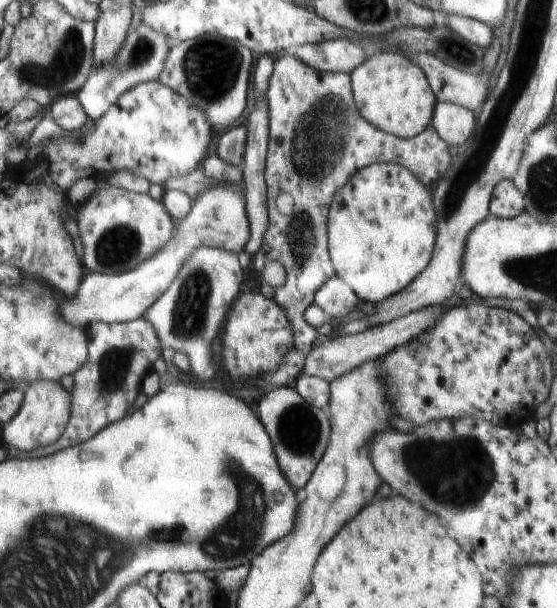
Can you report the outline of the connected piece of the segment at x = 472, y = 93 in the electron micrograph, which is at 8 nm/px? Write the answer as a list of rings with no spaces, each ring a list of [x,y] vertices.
[[[496,37],[492,40],[492,46],[486,47],[483,50],[482,72],[480,74],[467,74],[446,65],[442,60],[434,58],[432,54],[407,54],[408,60],[412,60],[416,66],[420,66],[424,70],[424,74],[428,76],[428,84],[432,86],[432,92],[435,93],[436,99],[439,102],[450,102],[451,104],[459,105],[463,108],[471,109],[472,112],[482,112],[482,106],[488,98],[490,91],[490,78],[496,67],[498,56],[500,54],[502,42]]]

